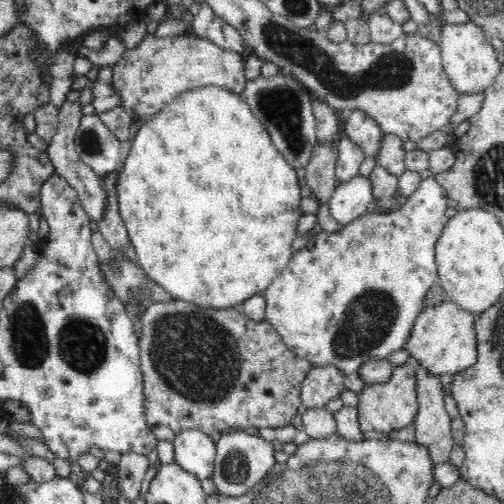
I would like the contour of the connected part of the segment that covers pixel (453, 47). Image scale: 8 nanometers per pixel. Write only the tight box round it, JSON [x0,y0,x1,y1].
[438,20,501,94]

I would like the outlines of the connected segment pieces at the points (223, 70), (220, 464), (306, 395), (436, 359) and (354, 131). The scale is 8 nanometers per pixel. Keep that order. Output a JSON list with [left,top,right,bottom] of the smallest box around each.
[[112,34,246,123],[212,430,276,497],[301,366,345,409],[404,300,478,375],[343,111,383,158]]

